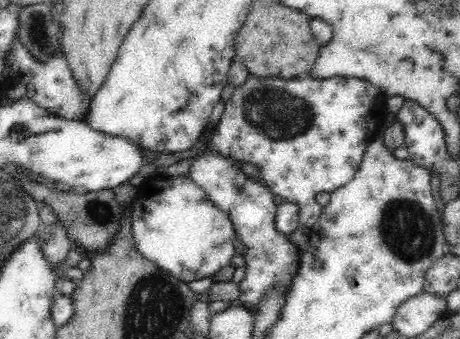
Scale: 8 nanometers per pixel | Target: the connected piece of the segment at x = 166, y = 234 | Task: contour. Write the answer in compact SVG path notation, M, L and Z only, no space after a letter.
M155 175L148 178L139 189L140 193L131 209L132 233L138 251L146 259L186 284L212 277L222 267L230 265L230 258L235 253L232 241L237 239L232 223L227 214L215 207L213 201L206 197L205 192L190 177Z

